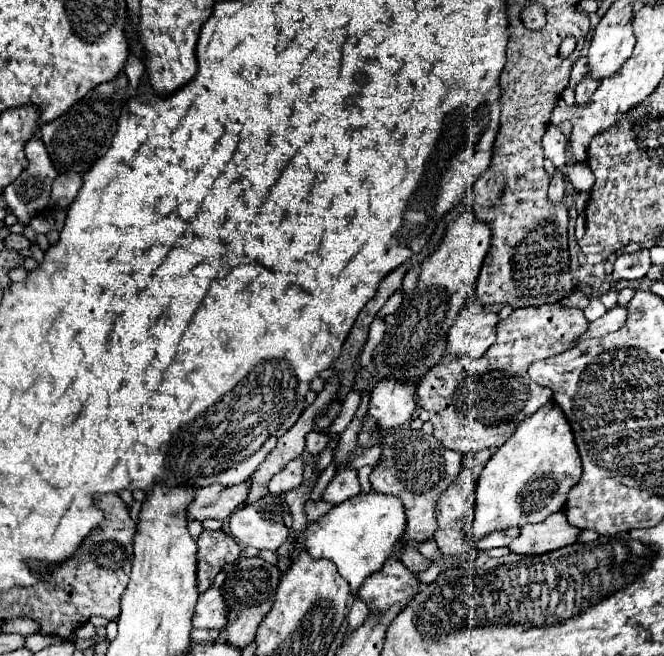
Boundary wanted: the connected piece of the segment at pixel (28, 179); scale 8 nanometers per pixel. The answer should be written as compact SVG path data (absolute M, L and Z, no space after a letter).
M31 137L25 143L25 157L29 165L3 191L9 209L19 217L21 223L31 221L37 213L45 211L49 205L51 183L57 177L57 171L53 169L53 163L49 161L45 145L41 145L41 139Z

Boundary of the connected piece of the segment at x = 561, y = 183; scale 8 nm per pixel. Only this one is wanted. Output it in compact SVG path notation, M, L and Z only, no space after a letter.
M557 169L555 175L553 175L553 179L551 179L551 185L549 185L549 199L551 201L561 201L563 199L563 193L565 193L565 177Z

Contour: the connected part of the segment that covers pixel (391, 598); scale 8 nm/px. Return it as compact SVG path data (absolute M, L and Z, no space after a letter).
M391 557L379 573L373 573L365 579L357 595L371 609L377 607L379 611L387 611L395 603L405 607L405 603L411 601L417 591L419 581L415 579L415 575L405 569L401 561Z

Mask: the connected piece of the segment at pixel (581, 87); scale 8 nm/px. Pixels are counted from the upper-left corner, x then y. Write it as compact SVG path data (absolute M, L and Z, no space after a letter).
M583 77L583 79L579 81L579 85L575 87L577 103L579 103L579 105L585 105L585 103L589 101L589 97L595 93L597 85L599 85L599 81L595 81L595 79L591 79L591 77Z

